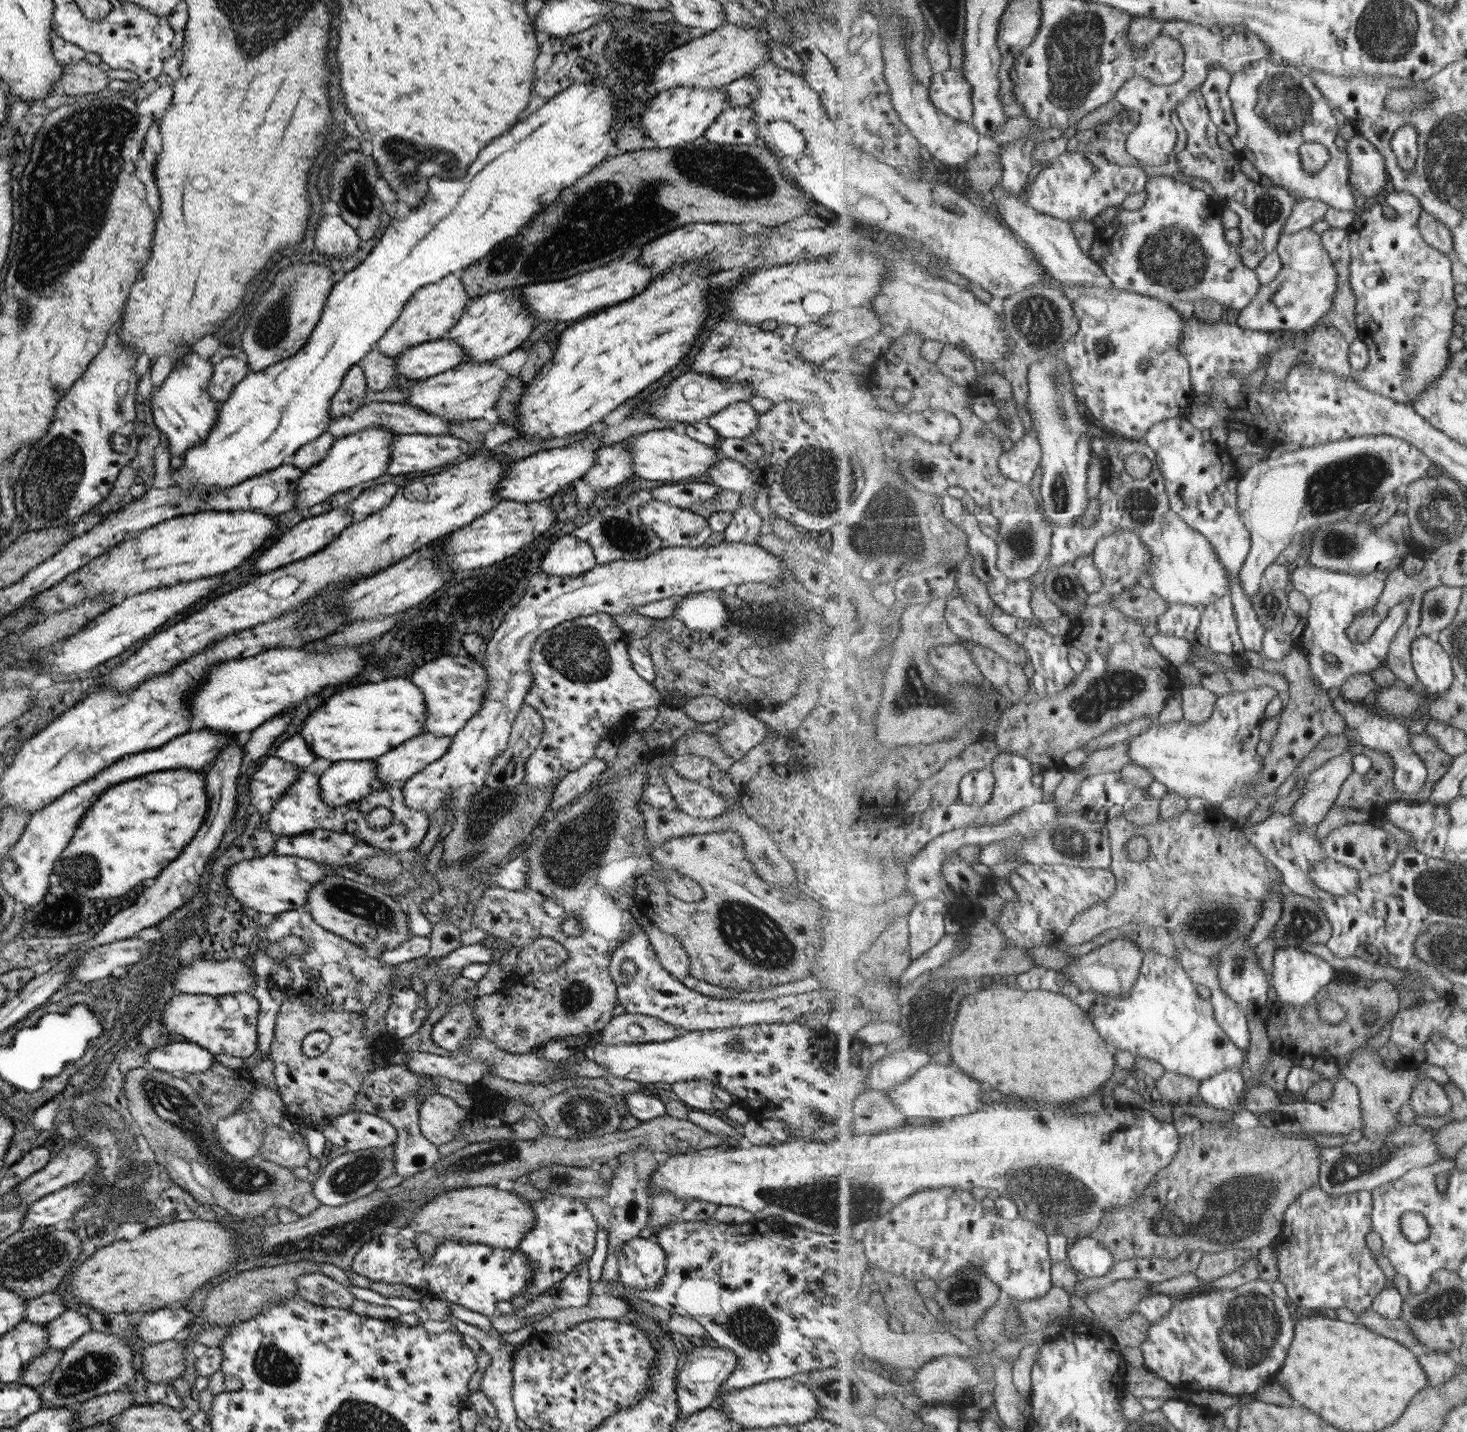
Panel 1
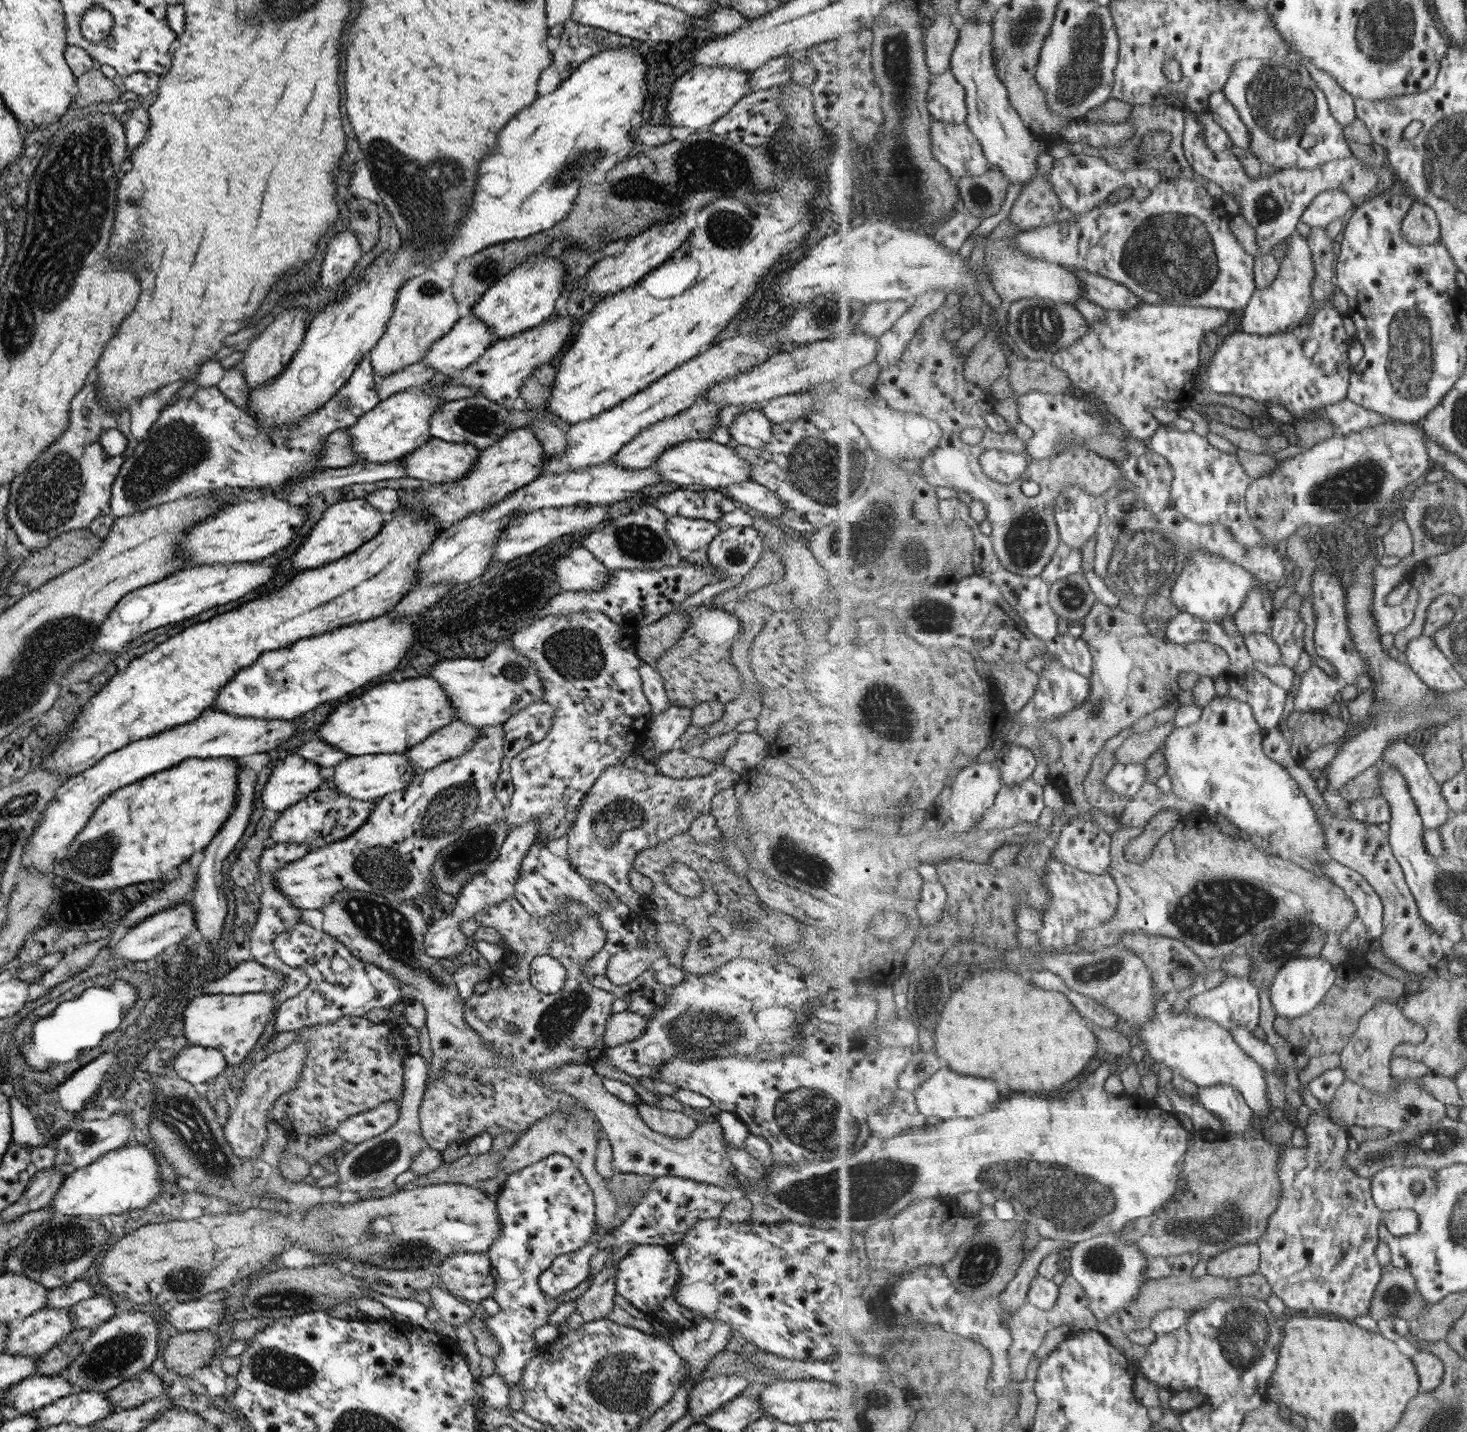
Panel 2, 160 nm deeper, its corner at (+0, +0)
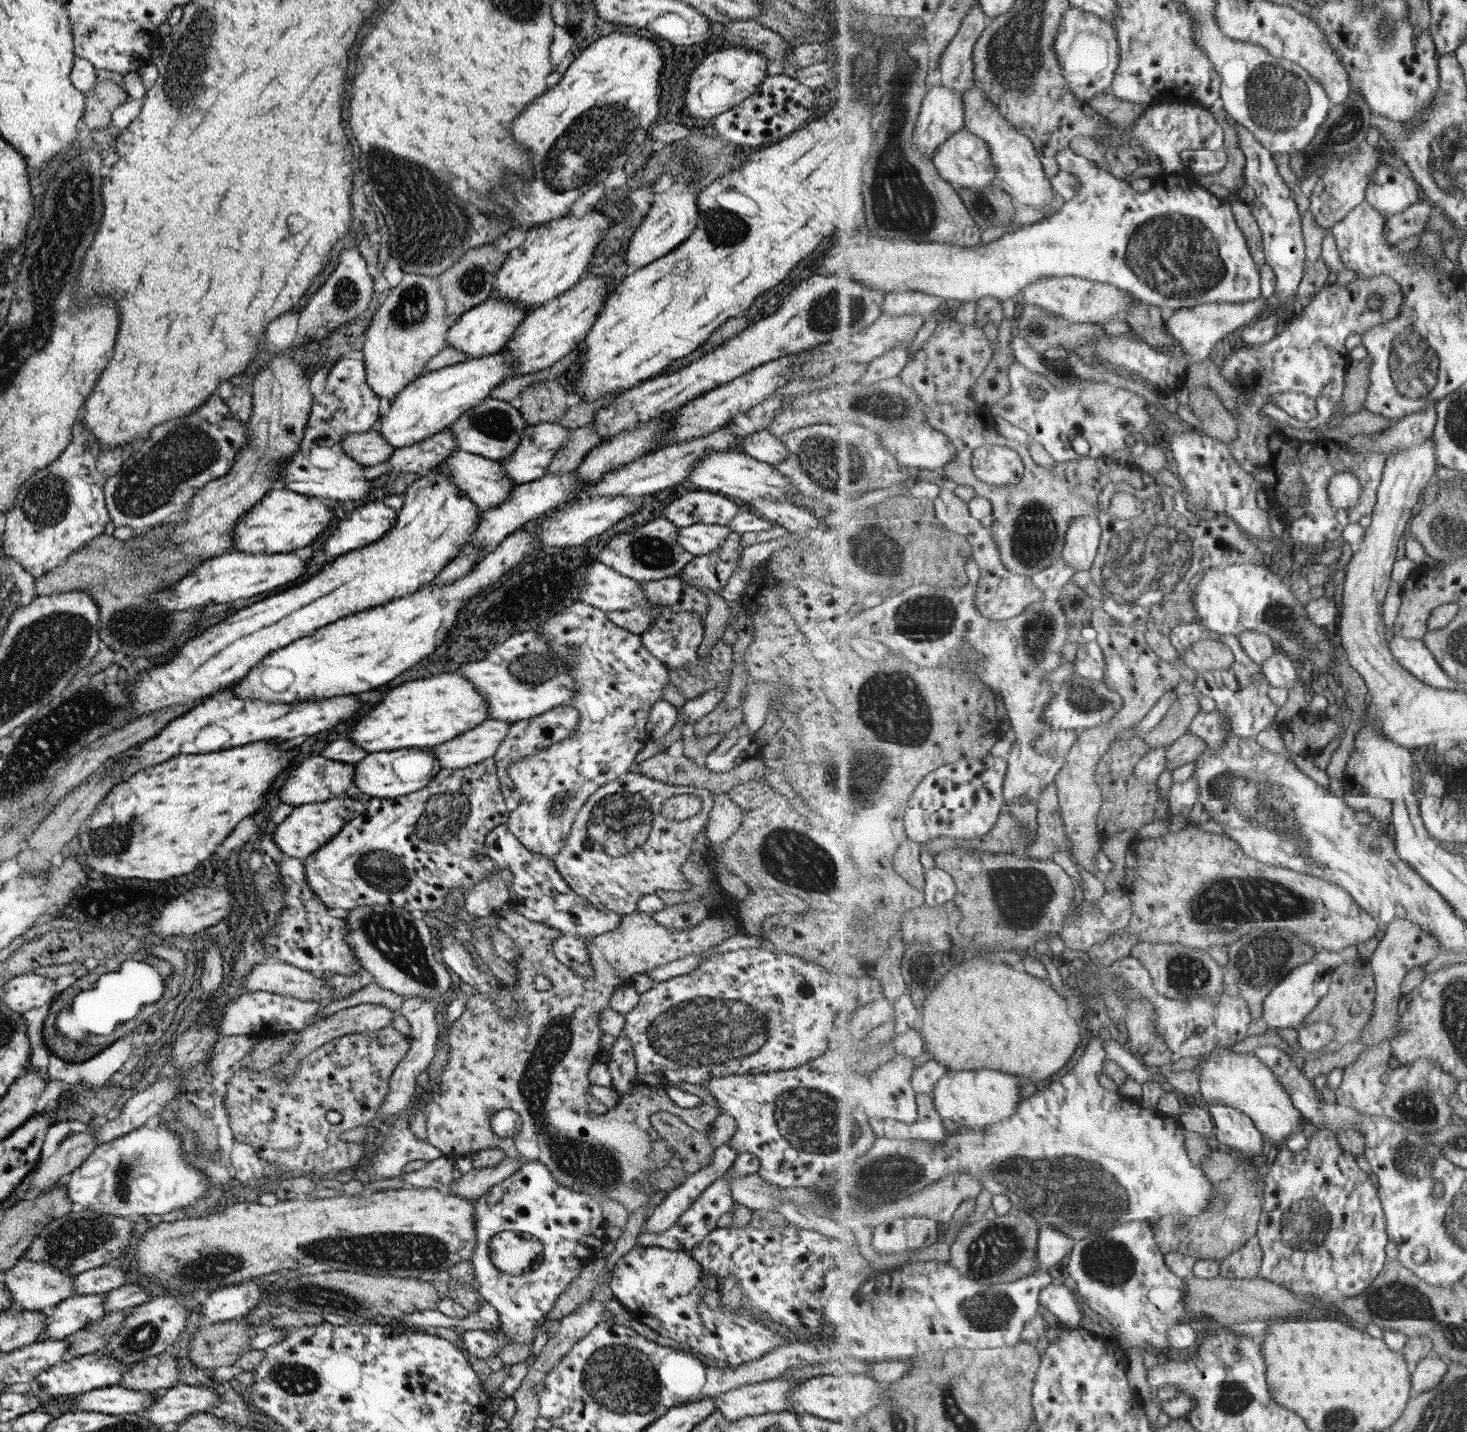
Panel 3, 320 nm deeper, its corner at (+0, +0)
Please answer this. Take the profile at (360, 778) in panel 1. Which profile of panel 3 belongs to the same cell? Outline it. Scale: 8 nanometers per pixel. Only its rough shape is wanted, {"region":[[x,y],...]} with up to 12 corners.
{"region":[[427,749],[375,752],[353,785],[391,798],[427,786],[440,769]]}

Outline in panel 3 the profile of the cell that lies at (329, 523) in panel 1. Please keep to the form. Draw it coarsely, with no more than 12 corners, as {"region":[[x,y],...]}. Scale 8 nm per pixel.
{"region":[[381,500],[346,510],[330,528],[325,556],[339,557],[391,530]]}

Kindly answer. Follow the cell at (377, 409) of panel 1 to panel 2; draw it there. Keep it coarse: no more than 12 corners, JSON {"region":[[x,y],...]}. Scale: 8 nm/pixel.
{"region":[[483,397],[441,404],[429,436],[479,452],[511,431]]}

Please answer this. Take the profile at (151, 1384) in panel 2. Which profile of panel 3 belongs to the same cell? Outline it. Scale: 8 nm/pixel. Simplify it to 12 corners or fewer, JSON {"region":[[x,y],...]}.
{"region":[[155,1354],[131,1365],[119,1386],[164,1391],[177,1384],[177,1358]]}

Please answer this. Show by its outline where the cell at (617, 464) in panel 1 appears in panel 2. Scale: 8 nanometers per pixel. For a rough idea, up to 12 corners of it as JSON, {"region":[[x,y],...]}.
{"region":[[722,406],[689,409],[640,430],[611,457],[626,469],[652,466],[677,443],[709,439]]}

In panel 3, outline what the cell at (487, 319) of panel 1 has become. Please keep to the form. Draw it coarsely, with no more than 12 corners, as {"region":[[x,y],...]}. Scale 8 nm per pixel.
{"region":[[591,207],[527,229],[489,297],[528,312],[582,276],[607,233]]}

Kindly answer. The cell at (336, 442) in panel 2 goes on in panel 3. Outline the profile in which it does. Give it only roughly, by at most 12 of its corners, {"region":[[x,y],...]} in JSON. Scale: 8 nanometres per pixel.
{"region":[[375,427],[341,437],[339,448],[364,467],[385,462],[393,448]]}

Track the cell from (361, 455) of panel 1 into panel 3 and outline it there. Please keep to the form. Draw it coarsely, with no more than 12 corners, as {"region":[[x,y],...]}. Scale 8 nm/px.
{"region":[[508,354],[421,375],[375,430],[393,450],[453,425],[513,377]]}

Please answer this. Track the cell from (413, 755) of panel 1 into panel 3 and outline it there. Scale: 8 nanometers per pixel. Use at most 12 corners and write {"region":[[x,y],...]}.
{"region":[[488,718],[428,750],[442,768],[492,758],[509,721]]}

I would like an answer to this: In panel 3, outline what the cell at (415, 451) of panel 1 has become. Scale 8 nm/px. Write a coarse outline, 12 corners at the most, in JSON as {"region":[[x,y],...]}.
{"region":[[455,450],[434,468],[479,509],[516,487],[498,462]]}

